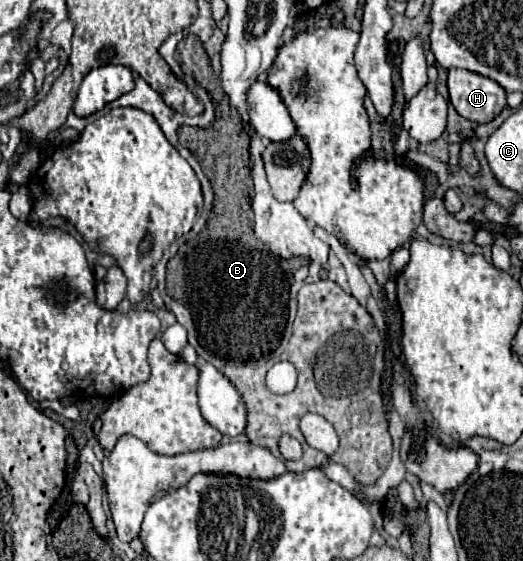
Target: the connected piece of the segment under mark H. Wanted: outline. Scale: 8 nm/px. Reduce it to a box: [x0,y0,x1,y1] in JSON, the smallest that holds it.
[447,70,505,124]

